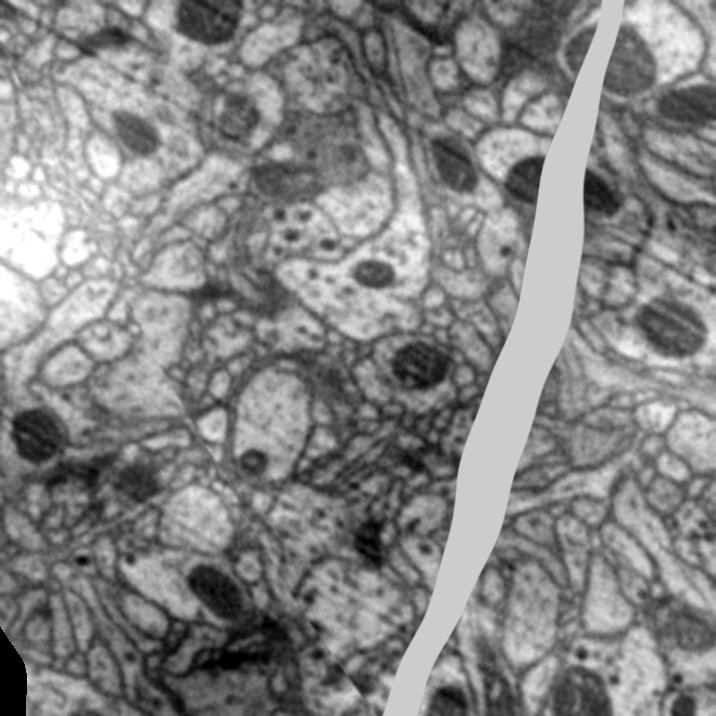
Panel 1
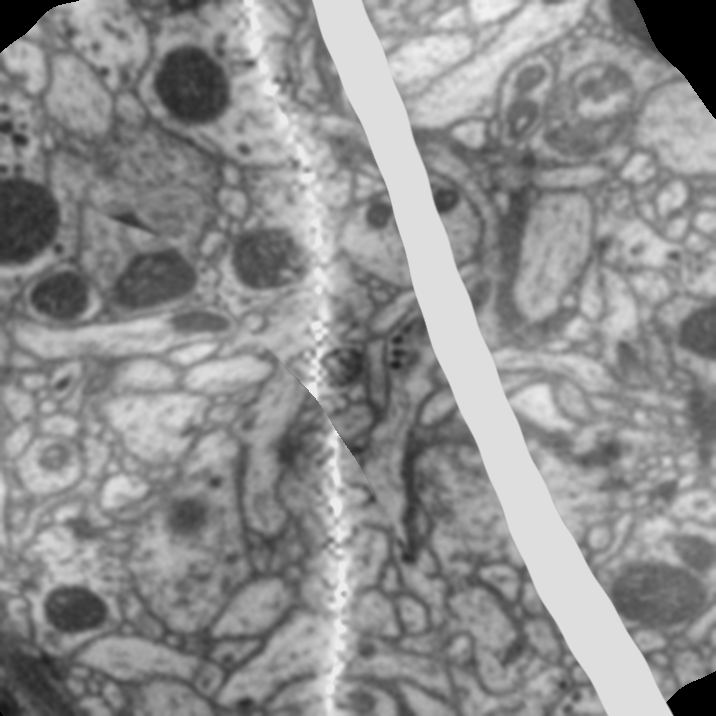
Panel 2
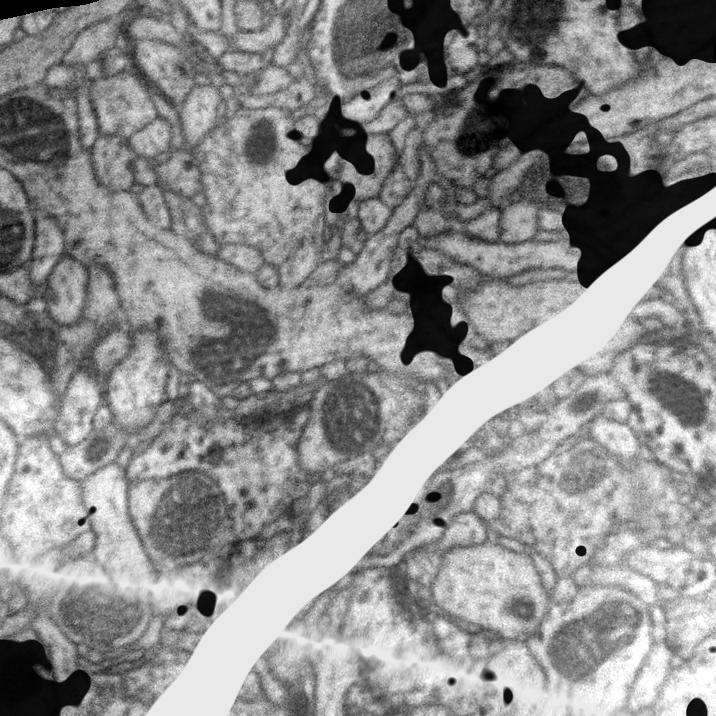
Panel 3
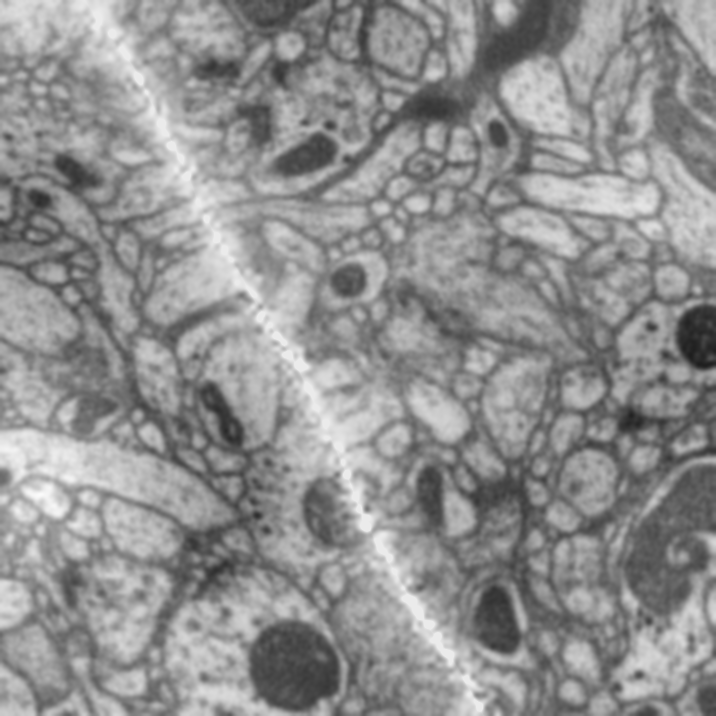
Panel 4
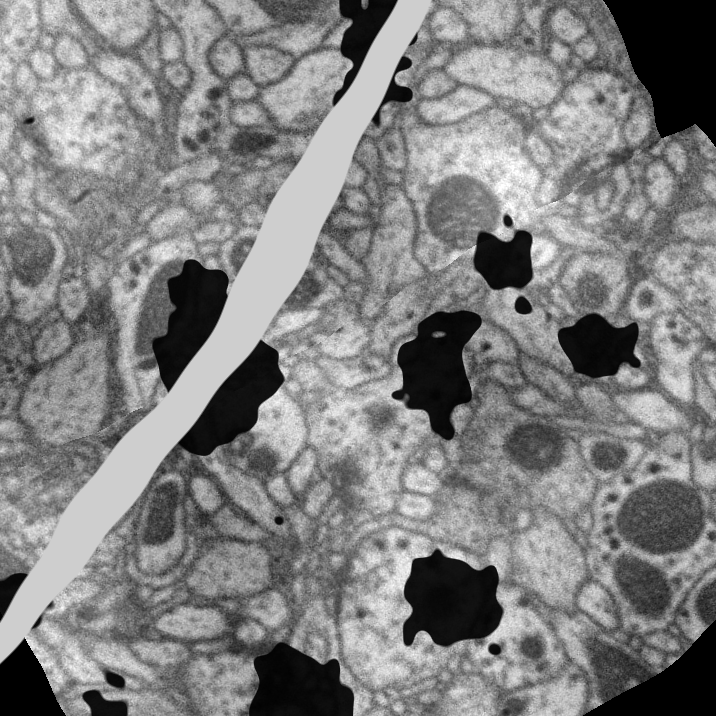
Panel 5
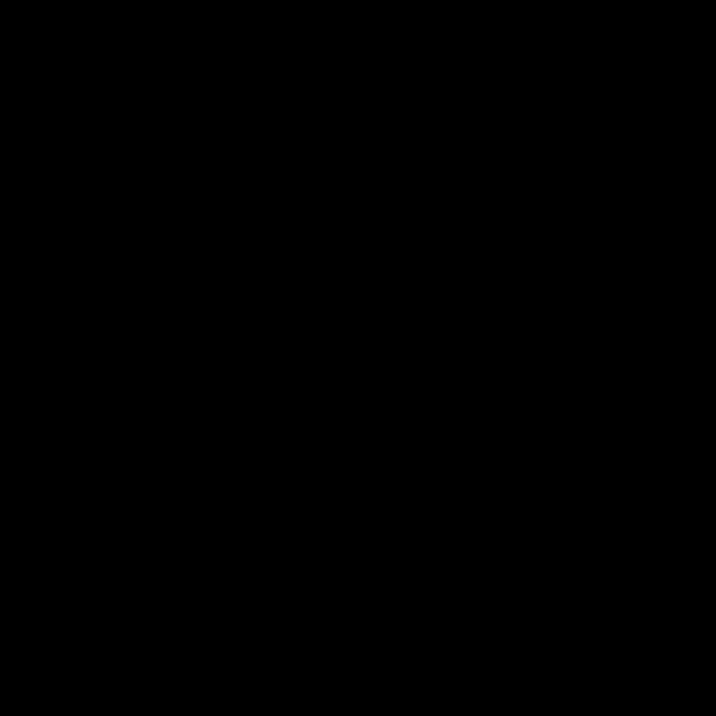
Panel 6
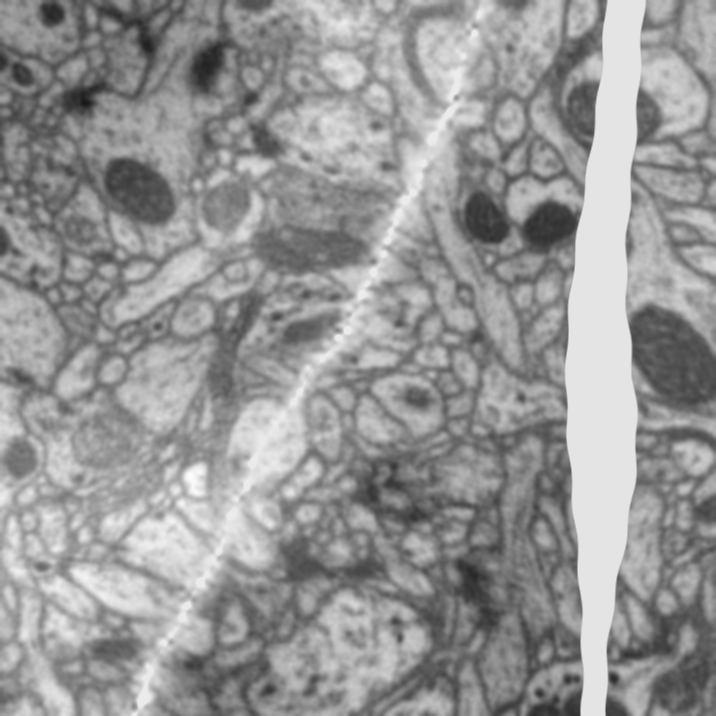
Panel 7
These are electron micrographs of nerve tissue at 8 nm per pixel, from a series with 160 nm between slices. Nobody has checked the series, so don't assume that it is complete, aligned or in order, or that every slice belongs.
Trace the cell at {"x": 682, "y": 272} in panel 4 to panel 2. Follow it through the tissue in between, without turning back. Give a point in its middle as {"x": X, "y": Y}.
{"x": 146, "y": 624}

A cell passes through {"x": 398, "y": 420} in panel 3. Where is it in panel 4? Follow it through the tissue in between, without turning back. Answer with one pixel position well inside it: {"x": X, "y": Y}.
{"x": 333, "y": 373}

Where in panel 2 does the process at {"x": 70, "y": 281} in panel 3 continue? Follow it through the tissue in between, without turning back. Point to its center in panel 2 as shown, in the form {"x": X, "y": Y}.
{"x": 377, "y": 613}

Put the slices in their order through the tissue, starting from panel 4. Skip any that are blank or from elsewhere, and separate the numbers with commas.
4, 2, 5, 7, 1, 3

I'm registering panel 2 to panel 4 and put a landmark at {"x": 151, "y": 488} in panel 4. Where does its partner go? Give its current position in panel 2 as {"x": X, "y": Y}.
{"x": 434, "y": 94}

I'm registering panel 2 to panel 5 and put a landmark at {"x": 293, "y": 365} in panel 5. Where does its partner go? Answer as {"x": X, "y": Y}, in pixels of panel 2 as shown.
{"x": 365, "y": 288}

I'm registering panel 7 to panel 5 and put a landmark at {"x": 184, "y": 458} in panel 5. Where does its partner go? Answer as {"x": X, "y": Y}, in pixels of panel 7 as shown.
{"x": 196, "y": 440}

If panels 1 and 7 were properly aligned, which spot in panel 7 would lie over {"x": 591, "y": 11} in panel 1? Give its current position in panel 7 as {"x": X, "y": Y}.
{"x": 594, "y": 63}

